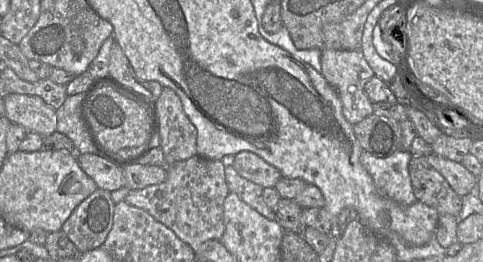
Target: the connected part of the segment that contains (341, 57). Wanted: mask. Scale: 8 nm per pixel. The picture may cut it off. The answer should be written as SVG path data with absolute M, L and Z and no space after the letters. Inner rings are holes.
M321 50L321 73L327 82L338 92L342 102L342 113L345 119L356 125L374 113L372 102L365 93L365 84L375 76L372 68L365 60L361 50Z

